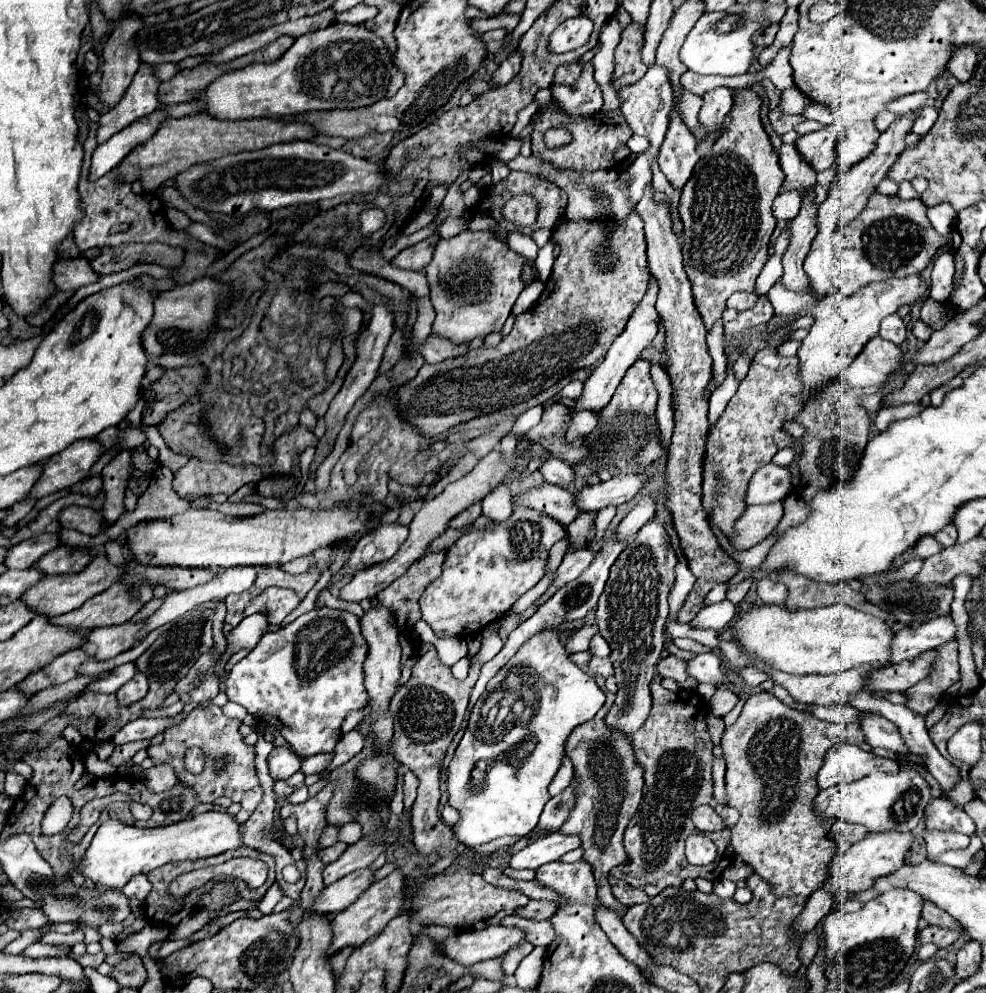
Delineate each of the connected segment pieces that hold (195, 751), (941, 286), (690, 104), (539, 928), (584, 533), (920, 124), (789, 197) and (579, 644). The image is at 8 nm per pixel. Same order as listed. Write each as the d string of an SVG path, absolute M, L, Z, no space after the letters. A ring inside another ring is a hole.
M193 747L185 752L185 767L192 774L199 774L205 766L204 754L198 747Z
M950 245L935 261L930 275L931 288L929 297L938 302L945 302L953 289L955 273L954 262L950 252Z
M682 90L682 98L680 98L680 112L682 112L682 118L684 122L688 122L688 128L694 132L694 136L698 140L704 140L704 130L700 128L698 124L698 112L700 112L700 104L702 104L702 98L698 96L692 96L690 92L684 92Z
M508 916L508 918L502 919L501 925L522 930L526 934L526 940L534 946L548 946L554 940L552 924L548 920L532 922L532 920L524 920L520 916Z
M582 512L568 528L568 552L576 552L576 550L582 550L586 548L586 542L588 542L588 532L590 532L590 526L594 524L594 518L596 518L596 512Z
M924 106L924 108L922 108L922 112L918 114L918 118L916 118L914 126L912 126L912 132L920 134L920 136L924 136L924 134L932 128L932 124L936 122L936 118L938 118L938 110L936 110L936 108L932 108L932 106Z
M784 190L776 196L774 204L772 204L772 214L778 218L778 220L794 220L800 212L800 194L794 192L794 190Z
M584 625L582 628L576 631L576 633L567 642L565 649L569 654L576 652L582 652L589 649L591 638L598 633L598 626Z

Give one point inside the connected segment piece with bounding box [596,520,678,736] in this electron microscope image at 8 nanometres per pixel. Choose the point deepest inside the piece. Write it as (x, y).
(632, 614)

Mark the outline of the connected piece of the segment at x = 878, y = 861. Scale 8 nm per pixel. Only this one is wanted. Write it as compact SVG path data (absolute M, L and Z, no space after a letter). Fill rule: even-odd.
M896 832L868 834L864 840L856 842L850 850L846 850L844 854L838 854L832 860L830 874L828 874L830 894L834 896L834 900L844 904L854 894L860 894L864 890L872 888L874 878L888 876L888 874L896 872L900 866L904 866L904 856L910 850L910 842L912 842L912 834L896 834Z

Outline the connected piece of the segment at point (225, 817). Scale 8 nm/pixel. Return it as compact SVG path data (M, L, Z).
M206 812L190 820L182 820L162 828L136 828L124 826L120 820L110 818L104 820L94 834L90 848L84 854L80 864L80 874L84 878L92 878L100 886L108 888L122 888L132 876L148 874L158 866L168 862L182 862L182 860L198 860L222 854L226 850L234 850L240 846L240 832L238 822L234 816L226 812Z

